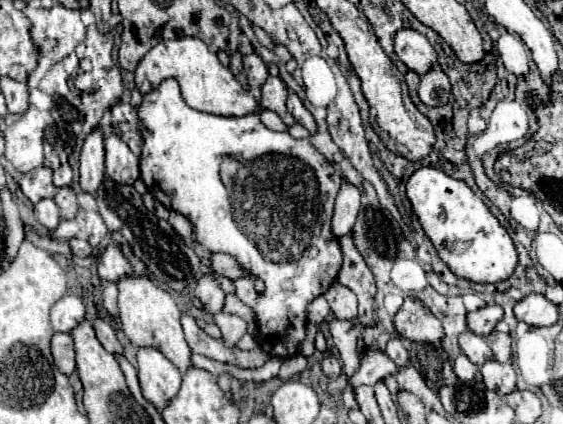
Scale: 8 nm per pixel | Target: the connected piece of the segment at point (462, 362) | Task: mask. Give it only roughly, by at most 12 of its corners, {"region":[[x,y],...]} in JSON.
{"region":[[465,355],[453,361],[453,371],[461,381],[481,377],[479,367]]}

